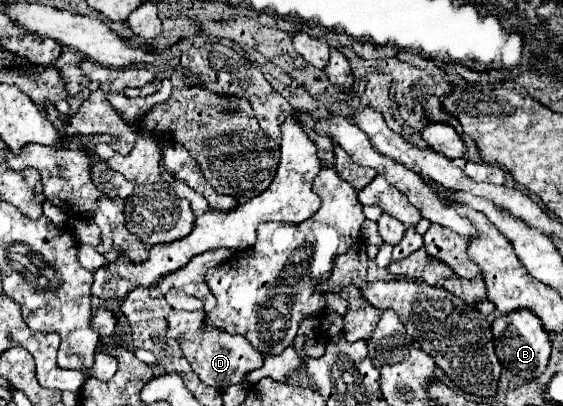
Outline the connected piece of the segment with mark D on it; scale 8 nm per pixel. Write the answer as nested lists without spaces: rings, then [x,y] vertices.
[[[170,310],[166,314],[166,336],[174,338],[180,344],[186,360],[204,384],[222,390],[224,386],[242,384],[246,380],[246,374],[262,368],[264,356],[256,348],[250,348],[248,340],[242,340],[242,336],[226,336],[226,332],[214,332],[214,328],[202,324],[202,316],[204,310]]]

